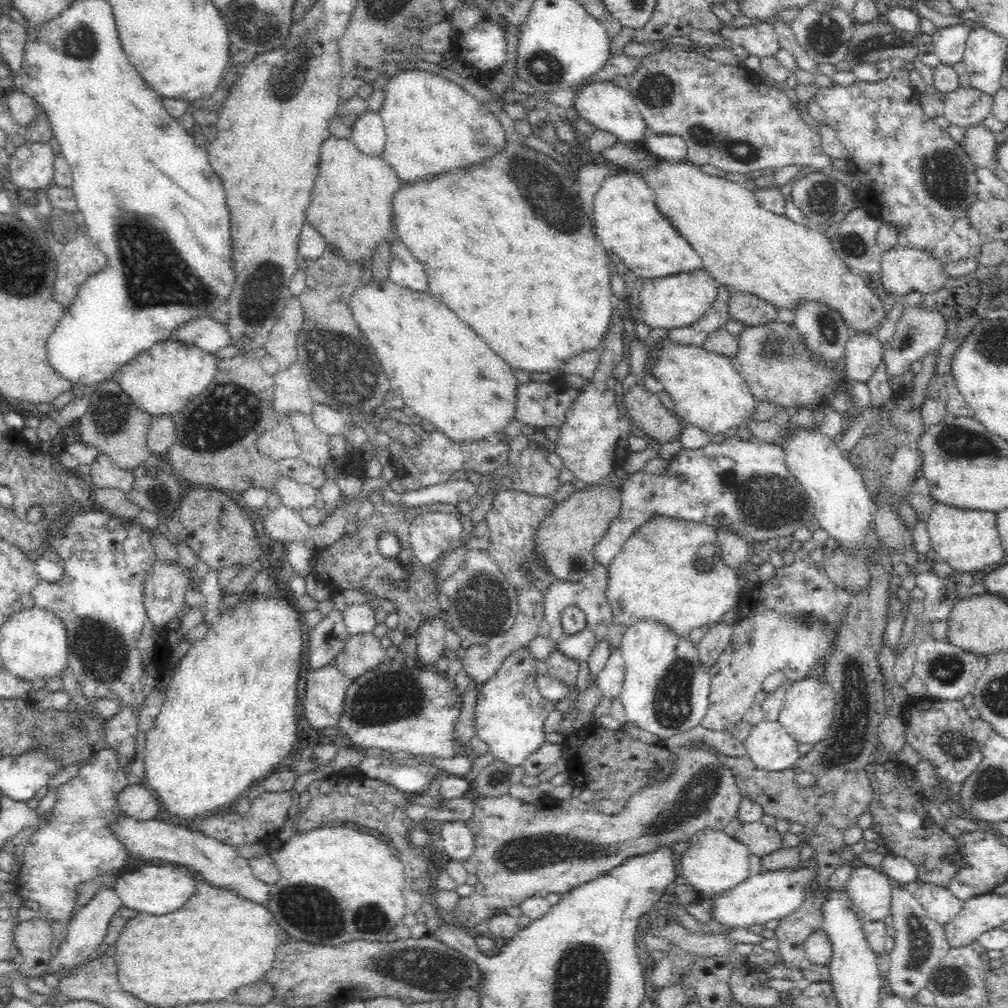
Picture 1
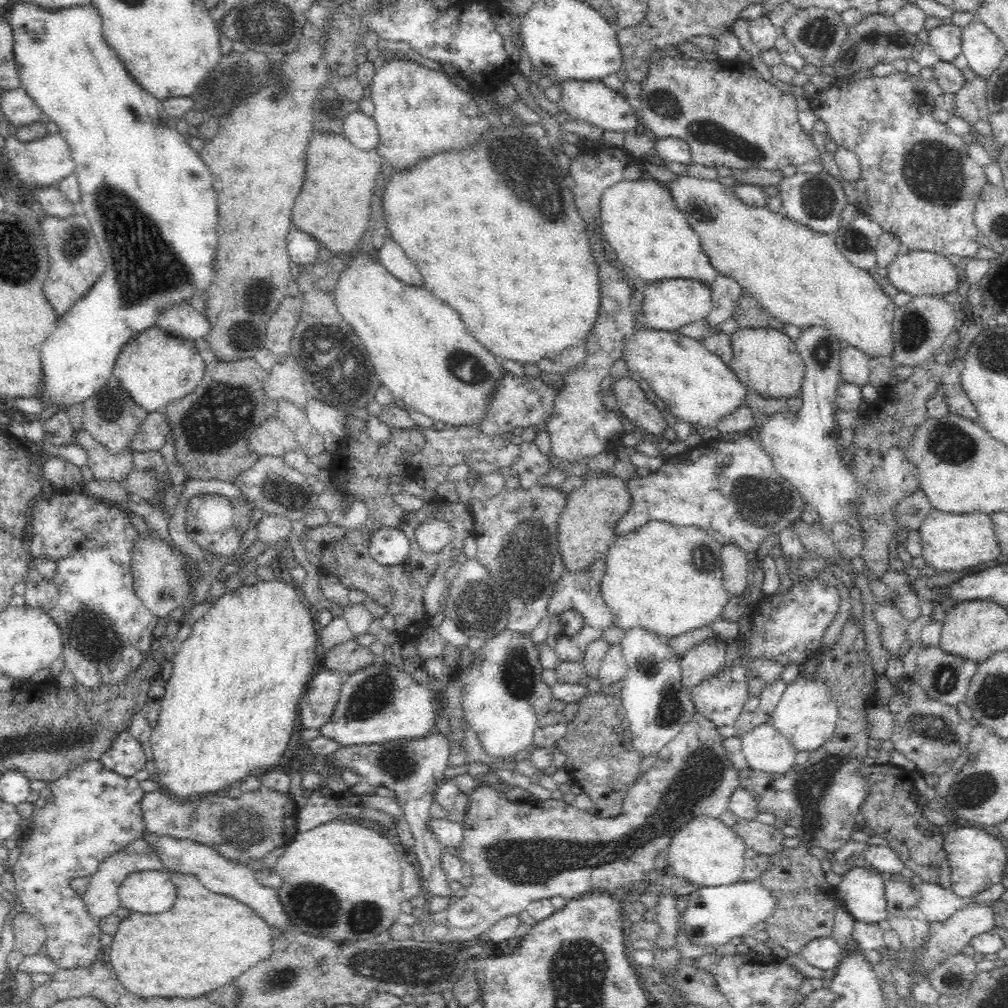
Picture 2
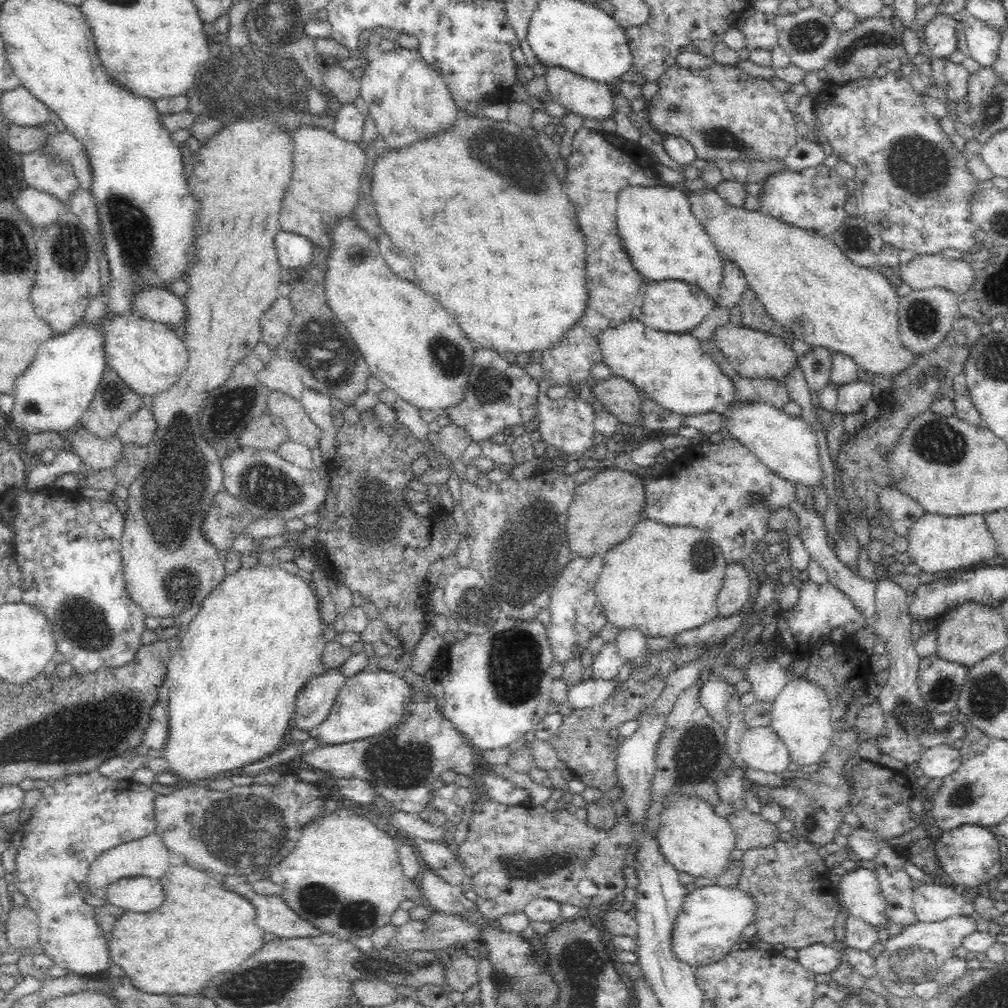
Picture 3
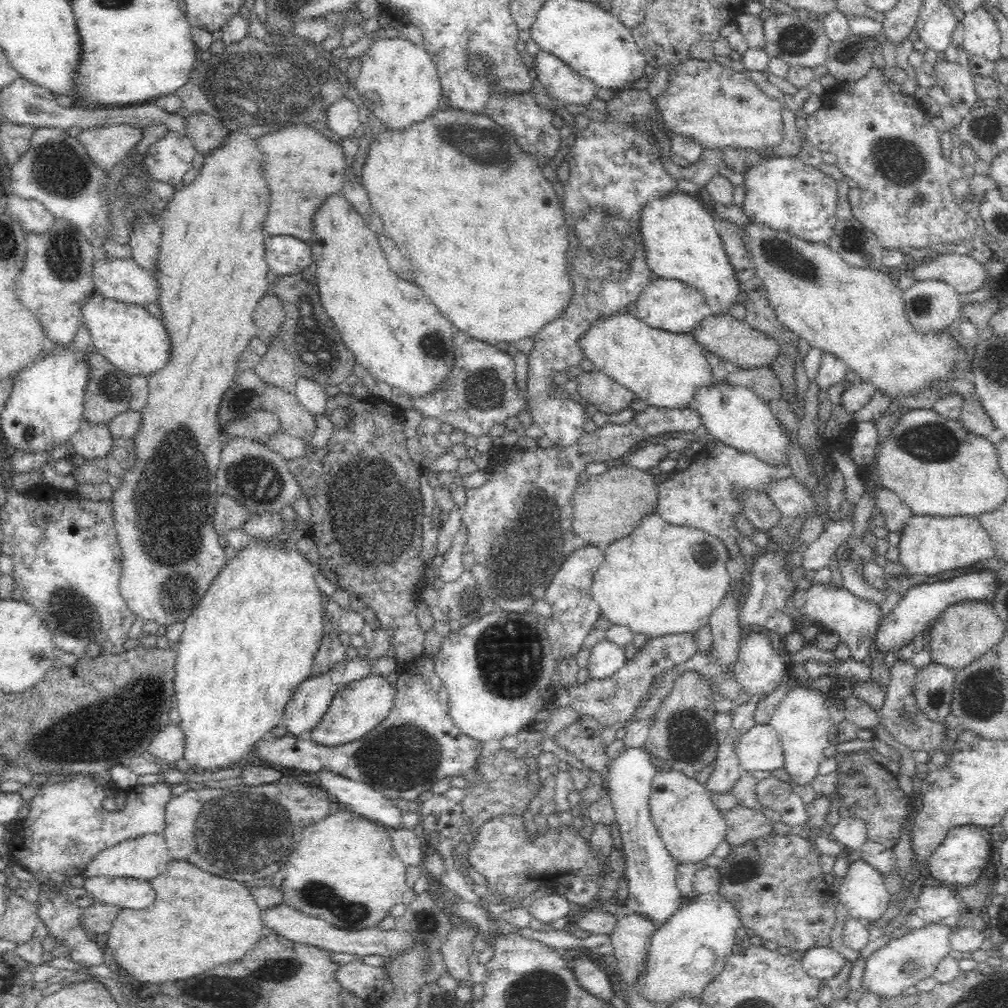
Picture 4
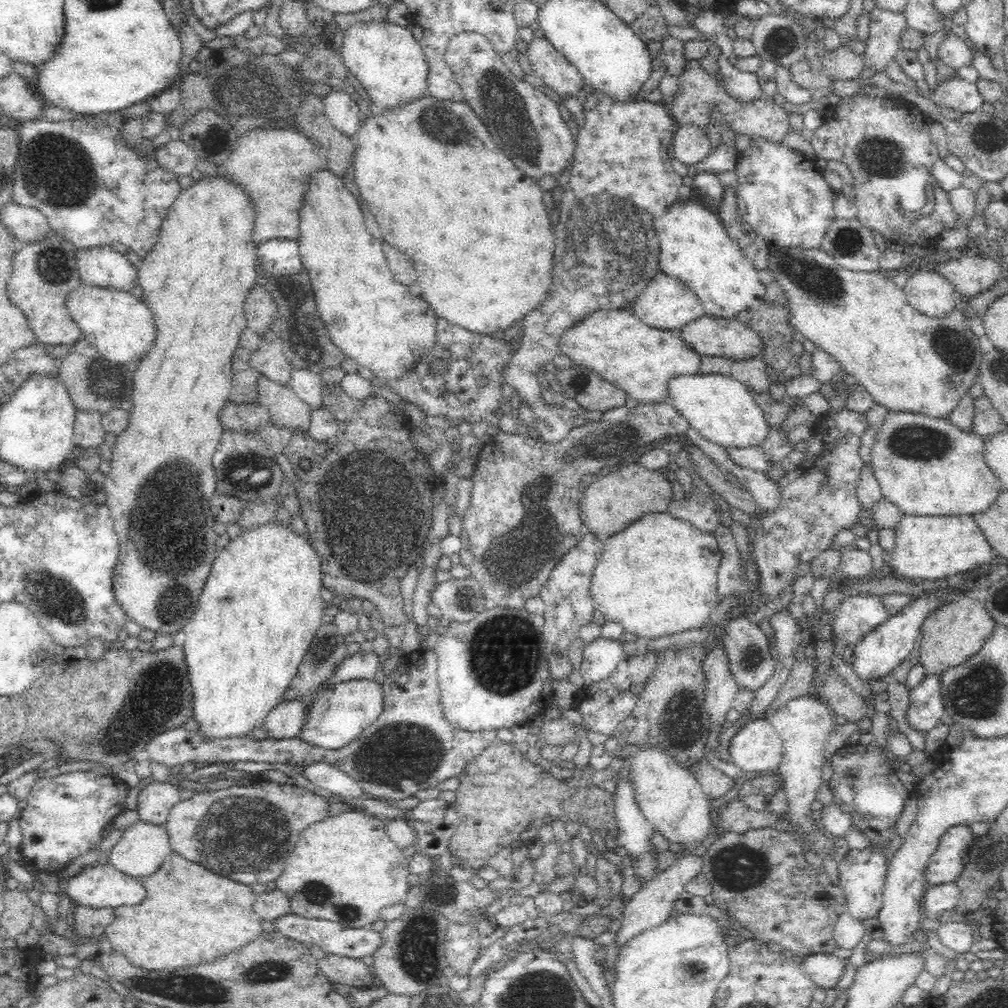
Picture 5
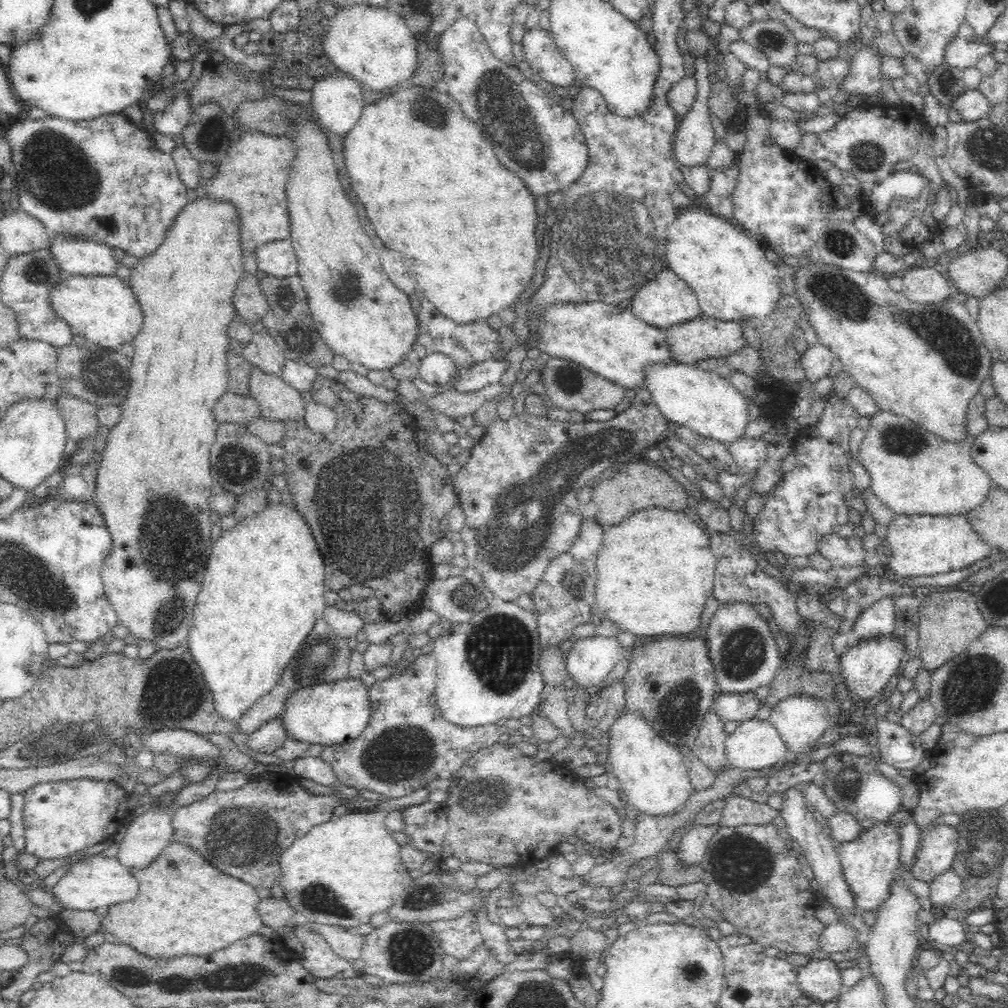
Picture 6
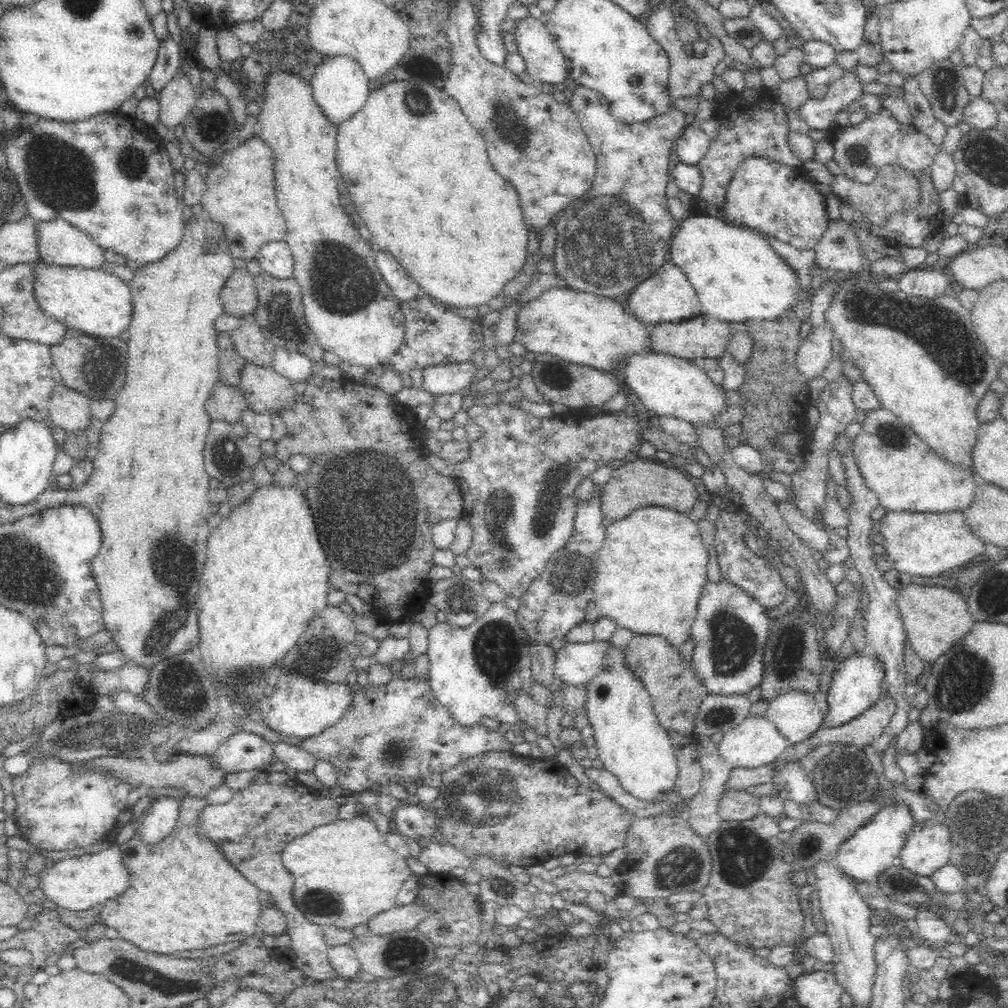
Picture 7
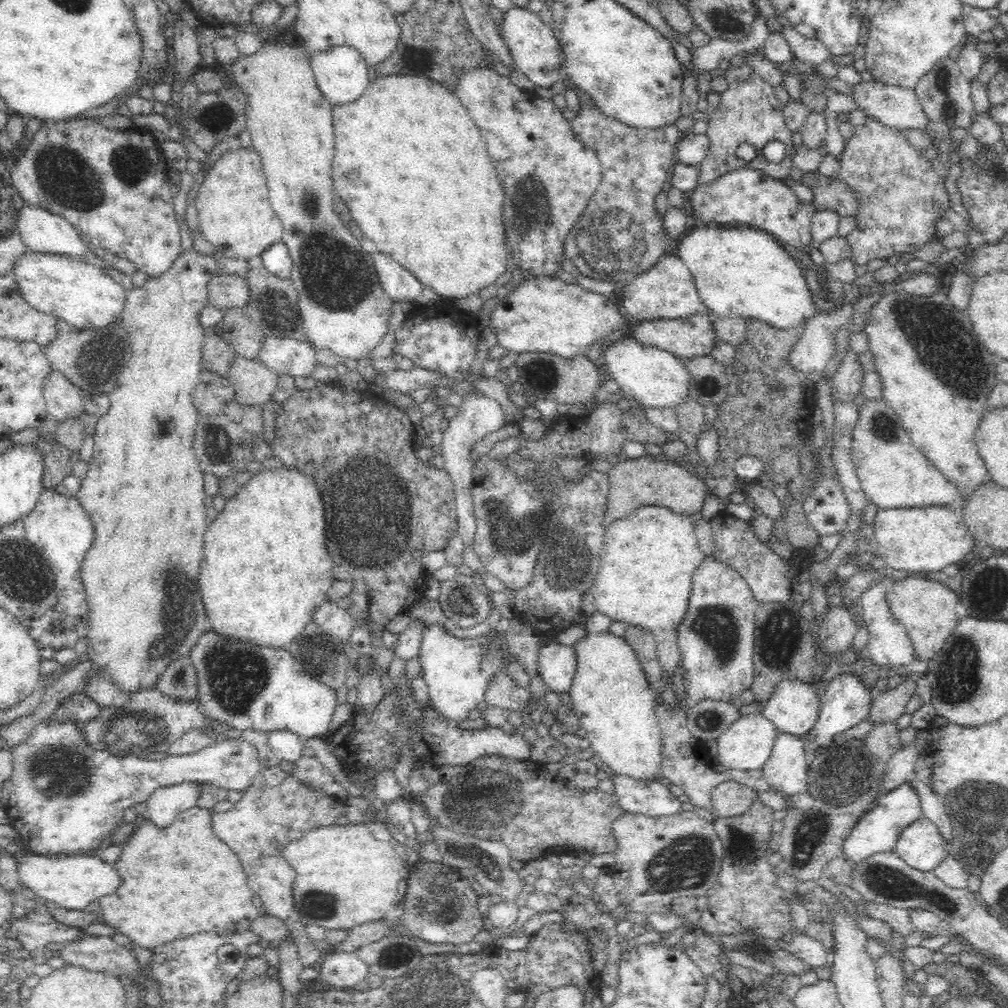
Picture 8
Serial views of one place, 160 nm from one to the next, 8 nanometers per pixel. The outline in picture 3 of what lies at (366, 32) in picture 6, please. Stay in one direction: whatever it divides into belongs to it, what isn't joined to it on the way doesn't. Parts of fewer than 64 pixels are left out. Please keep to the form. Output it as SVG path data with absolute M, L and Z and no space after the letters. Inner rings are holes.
M397 44L386 52L382 50L378 58L369 61L367 68L358 73L359 96L368 105L378 134L390 149L443 131L462 115L450 98L445 80L424 60L418 49Z

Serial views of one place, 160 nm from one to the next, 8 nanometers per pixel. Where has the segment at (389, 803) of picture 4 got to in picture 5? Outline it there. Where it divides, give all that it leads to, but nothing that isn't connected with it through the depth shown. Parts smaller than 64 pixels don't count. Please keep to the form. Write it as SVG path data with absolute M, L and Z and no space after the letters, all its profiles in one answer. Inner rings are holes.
M320 760L308 763L304 767L303 774L304 778L310 780L314 786L323 788L334 795L367 798L366 792L361 790L357 782L354 782L345 772L338 770L338 768L326 761Z

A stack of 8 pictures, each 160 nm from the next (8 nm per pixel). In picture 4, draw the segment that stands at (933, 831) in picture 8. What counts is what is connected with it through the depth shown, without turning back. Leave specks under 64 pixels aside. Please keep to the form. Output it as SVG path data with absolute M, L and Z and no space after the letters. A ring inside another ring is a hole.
M974 825L955 826L948 832L942 845L932 854L929 859L929 867L926 875L939 880L944 885L957 887L974 882L982 872L990 868L990 846L986 844L986 834L984 827Z

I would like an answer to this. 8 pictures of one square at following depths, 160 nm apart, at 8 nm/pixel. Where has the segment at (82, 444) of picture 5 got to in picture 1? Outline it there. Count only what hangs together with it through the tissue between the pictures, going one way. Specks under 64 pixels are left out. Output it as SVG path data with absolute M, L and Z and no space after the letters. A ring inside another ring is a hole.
M98 452L87 476L91 485L98 488L120 488L123 492L132 490L134 475L130 469L122 469L104 453Z

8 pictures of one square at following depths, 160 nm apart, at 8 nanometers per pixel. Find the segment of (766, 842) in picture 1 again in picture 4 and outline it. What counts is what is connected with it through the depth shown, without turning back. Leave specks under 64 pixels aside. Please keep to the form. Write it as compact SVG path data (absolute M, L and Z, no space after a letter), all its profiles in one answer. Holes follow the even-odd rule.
M737 804L720 815L726 823L726 842L731 846L762 838L774 831L774 823L761 810Z

